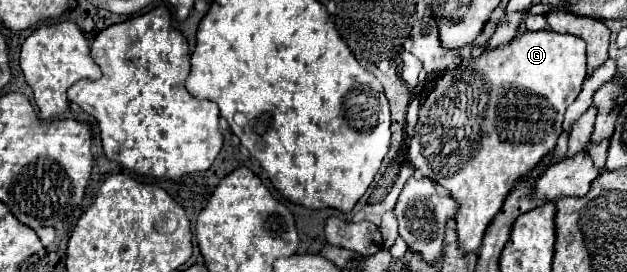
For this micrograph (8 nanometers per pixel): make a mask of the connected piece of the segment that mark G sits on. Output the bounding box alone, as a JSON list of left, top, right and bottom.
[408,30,584,252]

